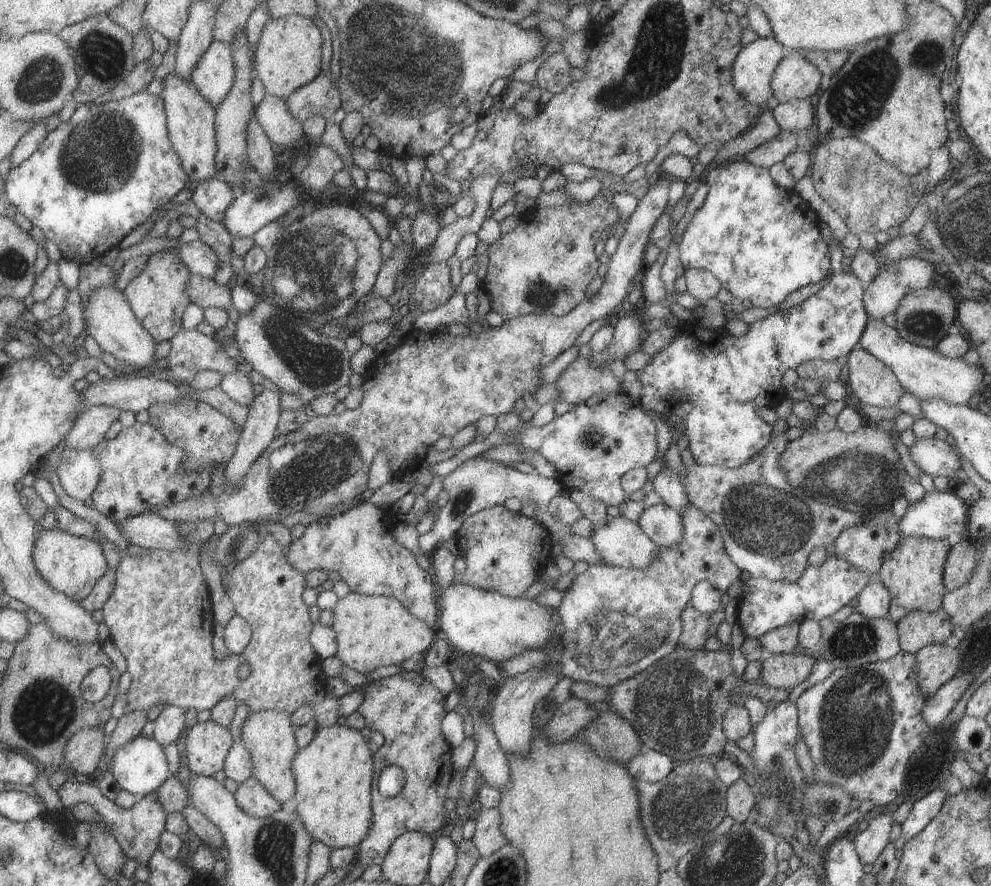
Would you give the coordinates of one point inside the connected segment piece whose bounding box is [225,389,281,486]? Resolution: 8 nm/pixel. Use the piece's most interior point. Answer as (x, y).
(263, 416)

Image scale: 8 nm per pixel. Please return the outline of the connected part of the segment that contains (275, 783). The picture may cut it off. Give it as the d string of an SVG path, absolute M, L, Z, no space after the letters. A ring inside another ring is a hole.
M274 710L250 711L242 728L242 744L252 757L253 777L279 800L282 806L293 803L296 780L292 772L292 761L299 751L299 746L292 724L292 714Z

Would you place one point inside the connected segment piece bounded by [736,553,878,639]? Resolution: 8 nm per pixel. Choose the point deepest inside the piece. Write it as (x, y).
(763, 605)

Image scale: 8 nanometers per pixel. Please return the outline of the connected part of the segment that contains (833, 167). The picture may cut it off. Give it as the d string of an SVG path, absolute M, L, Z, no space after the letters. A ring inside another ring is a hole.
M854 137L843 139L821 138L814 154L814 164L812 164L812 180L815 192L820 194L824 202L828 202L830 208L834 210L846 223L849 230L860 236L862 233L875 235L881 230L888 230L892 227L900 227L916 206L926 200L928 192L928 169L906 176L894 167L890 162L886 162L879 154L861 140Z

